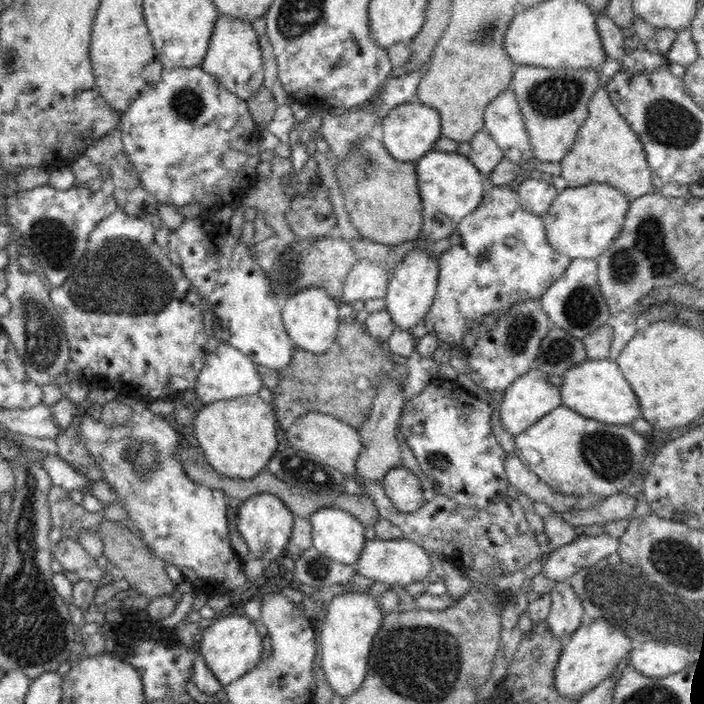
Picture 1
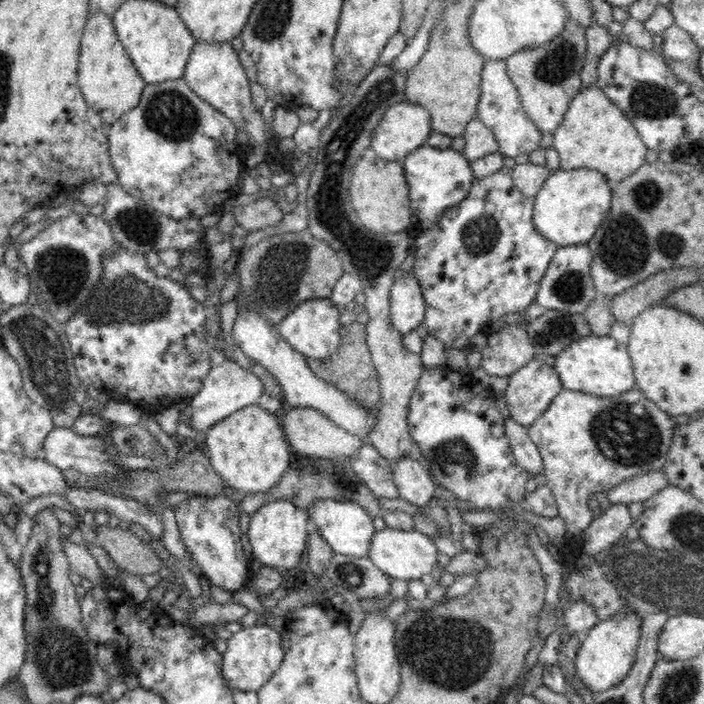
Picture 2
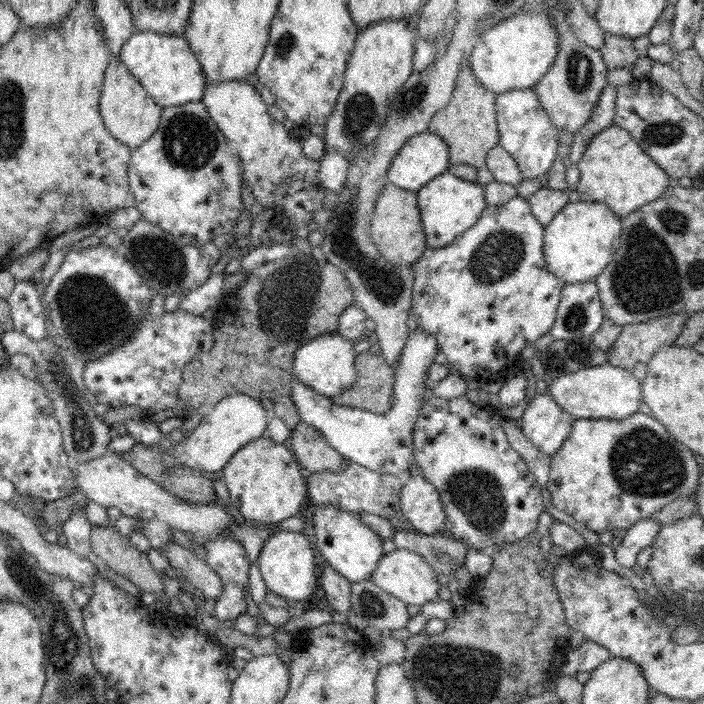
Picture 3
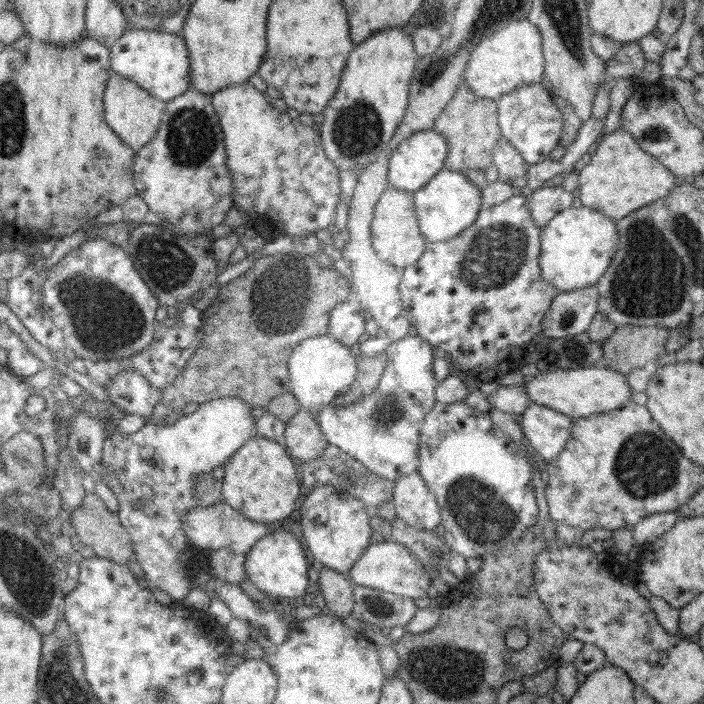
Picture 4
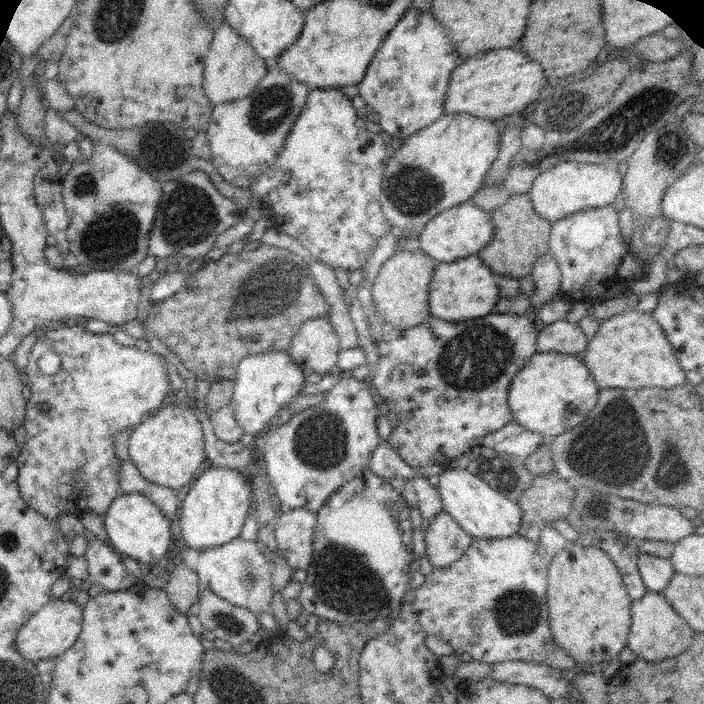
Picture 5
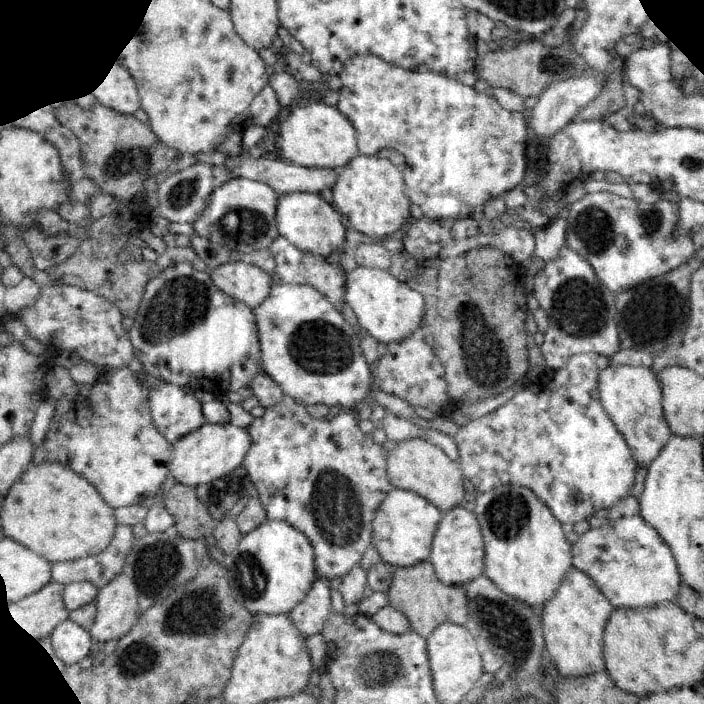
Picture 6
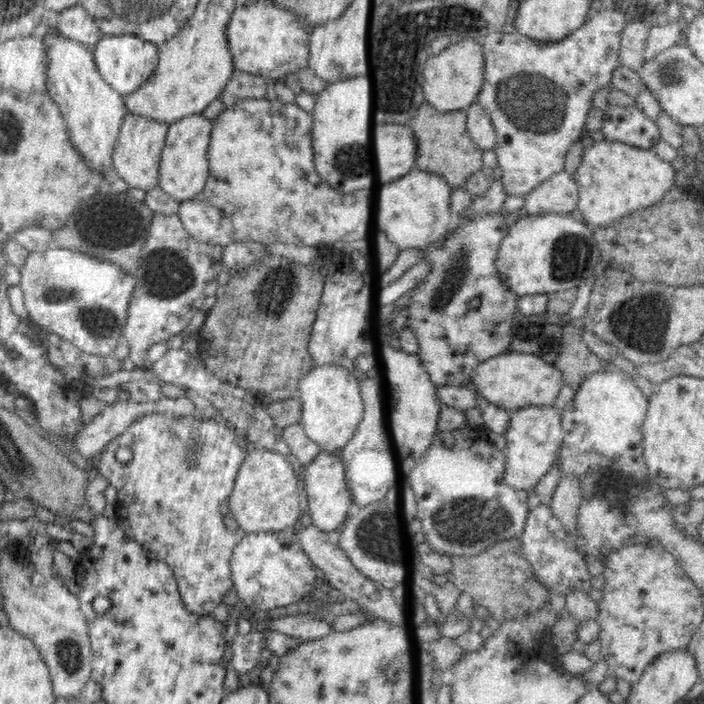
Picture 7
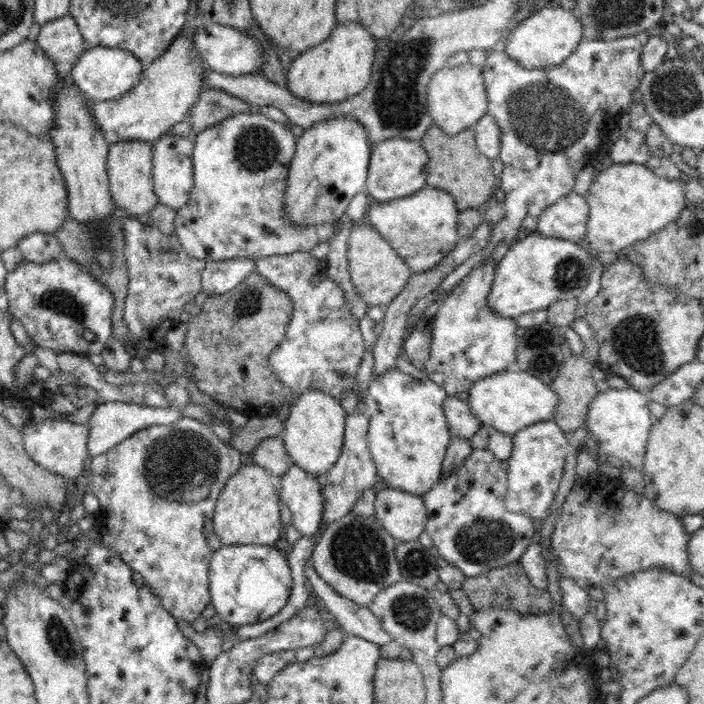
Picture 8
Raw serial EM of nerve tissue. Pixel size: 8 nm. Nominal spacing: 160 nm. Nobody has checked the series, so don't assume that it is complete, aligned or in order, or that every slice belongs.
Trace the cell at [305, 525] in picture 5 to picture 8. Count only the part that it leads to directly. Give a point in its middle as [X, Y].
[403, 515]

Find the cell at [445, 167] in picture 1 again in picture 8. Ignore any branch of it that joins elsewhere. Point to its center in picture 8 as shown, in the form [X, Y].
[423, 228]

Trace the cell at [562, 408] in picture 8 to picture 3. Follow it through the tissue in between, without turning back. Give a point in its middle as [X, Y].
[639, 343]

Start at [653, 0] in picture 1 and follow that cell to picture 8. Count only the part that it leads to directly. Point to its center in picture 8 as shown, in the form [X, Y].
[546, 39]

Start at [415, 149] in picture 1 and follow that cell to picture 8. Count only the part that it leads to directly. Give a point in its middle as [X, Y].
[397, 168]

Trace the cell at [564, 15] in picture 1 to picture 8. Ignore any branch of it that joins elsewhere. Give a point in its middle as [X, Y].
[457, 98]

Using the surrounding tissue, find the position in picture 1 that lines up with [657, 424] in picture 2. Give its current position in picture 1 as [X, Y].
[643, 451]

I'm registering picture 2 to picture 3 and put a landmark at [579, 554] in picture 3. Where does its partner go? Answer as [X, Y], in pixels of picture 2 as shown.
[561, 528]

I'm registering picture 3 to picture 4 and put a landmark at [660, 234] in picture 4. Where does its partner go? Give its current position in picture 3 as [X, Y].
[656, 236]

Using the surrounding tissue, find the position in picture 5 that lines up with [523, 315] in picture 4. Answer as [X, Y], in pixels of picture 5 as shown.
[484, 422]

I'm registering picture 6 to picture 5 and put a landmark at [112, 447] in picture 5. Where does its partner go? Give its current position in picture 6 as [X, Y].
[398, 152]

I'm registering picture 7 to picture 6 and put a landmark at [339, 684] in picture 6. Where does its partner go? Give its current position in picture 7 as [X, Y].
[570, 115]

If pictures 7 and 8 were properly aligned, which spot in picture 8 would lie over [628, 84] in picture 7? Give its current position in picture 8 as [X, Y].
[638, 101]

